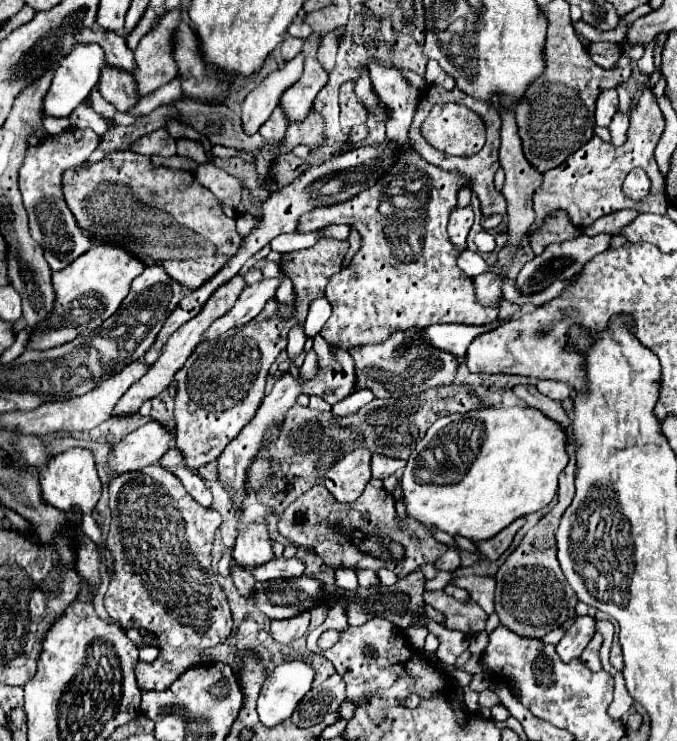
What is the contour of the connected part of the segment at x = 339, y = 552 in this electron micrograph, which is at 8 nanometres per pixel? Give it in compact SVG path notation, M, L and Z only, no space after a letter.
M316 483L282 513L278 531L292 545L316 549L330 569L390 569L398 577L406 577L424 563L434 563L448 549L444 543L438 543L428 529L422 527L422 523L414 523L414 519L408 519L404 529L398 527L394 497L386 489L374 489L372 485L366 485L364 493L348 511L340 513L338 509L340 507L328 489L322 483Z

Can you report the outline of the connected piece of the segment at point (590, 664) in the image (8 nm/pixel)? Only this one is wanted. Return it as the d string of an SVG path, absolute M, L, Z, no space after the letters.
M596 632L594 639L591 639L579 658L590 671L600 671L602 669L602 663L600 663L600 647L602 647L602 636Z

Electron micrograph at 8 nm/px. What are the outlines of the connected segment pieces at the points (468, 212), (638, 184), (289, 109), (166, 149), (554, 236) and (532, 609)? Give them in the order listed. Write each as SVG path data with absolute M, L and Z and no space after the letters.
M456 207L450 215L450 223L448 223L448 235L450 235L450 243L454 243L454 247L458 247L458 251L466 251L466 237L468 231L472 227L472 207Z
M632 169L628 173L628 177L624 179L622 191L626 197L634 199L634 201L642 201L648 193L650 193L650 179L642 169Z
M311 35L304 40L302 53L304 53L304 73L298 83L294 83L280 99L284 107L288 123L304 121L312 109L314 97L326 85L328 73L320 67L317 59L318 38Z
M156 129L156 131L140 137L132 145L132 151L142 153L142 155L170 157L170 155L176 155L176 141L170 137L170 133L166 129Z
M556 211L556 215L548 215L542 223L542 227L538 227L532 235L530 235L530 247L536 255L540 255L544 251L544 247L548 247L554 241L568 241L582 235L582 229L574 227L570 223L570 217L564 211Z
M568 445L570 463L560 475L558 487L558 503L550 513L546 513L538 525L534 525L520 545L508 555L502 567L496 573L496 613L500 623L524 637L544 637L552 629L560 627L568 617L574 617L576 595L566 583L566 577L560 571L556 559L556 529L560 525L560 517L564 509L572 503L574 497L574 445Z

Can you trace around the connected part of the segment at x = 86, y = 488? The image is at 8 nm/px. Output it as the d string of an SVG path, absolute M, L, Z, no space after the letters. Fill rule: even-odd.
M72 447L64 453L60 453L58 457L54 457L48 465L48 469L44 473L40 473L40 485L42 485L42 493L46 503L66 511L66 515L74 517L76 513L80 515L80 529L86 537L90 537L96 545L102 543L102 533L98 523L92 517L92 509L96 507L100 495L102 495L102 483L96 471L96 461L90 449L84 447Z

